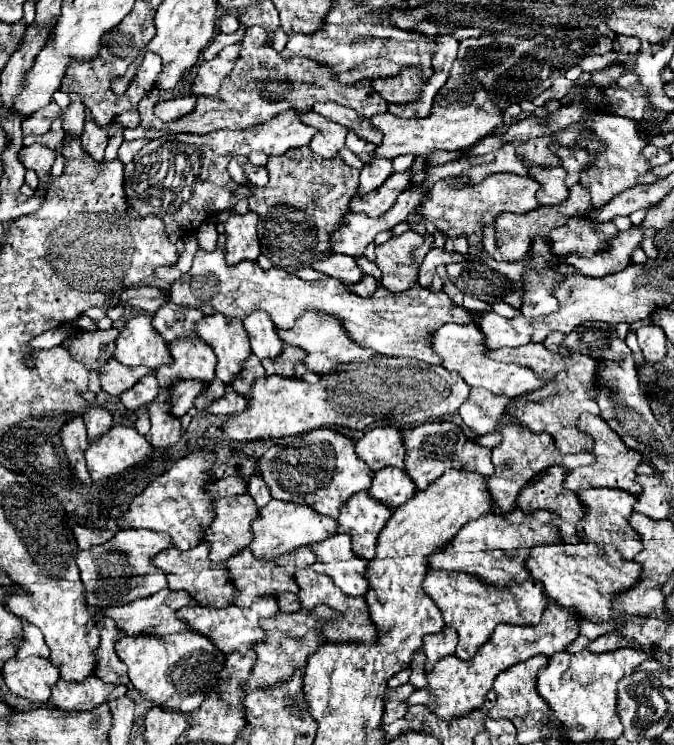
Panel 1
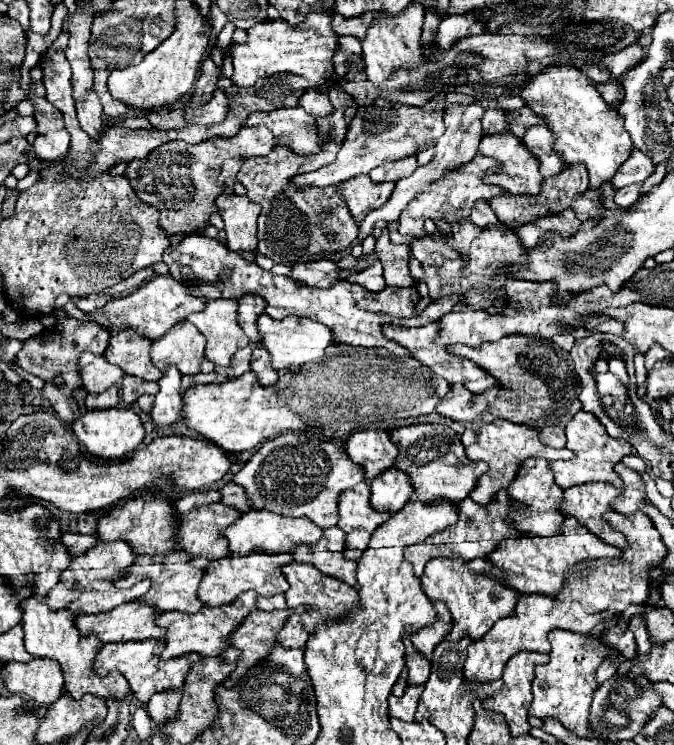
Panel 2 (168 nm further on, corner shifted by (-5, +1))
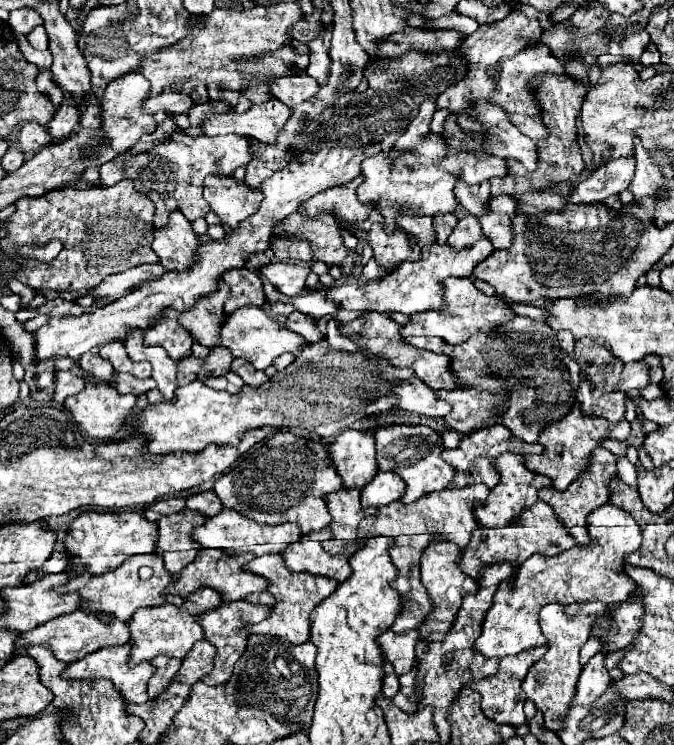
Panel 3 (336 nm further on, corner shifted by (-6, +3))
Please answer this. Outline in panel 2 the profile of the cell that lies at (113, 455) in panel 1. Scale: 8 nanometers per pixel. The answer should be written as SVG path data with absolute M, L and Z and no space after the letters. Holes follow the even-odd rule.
M116 406L100 412L86 412L80 420L74 422L72 430L90 456L106 462L114 462L114 460L122 460L124 456L130 456L144 440L142 420L132 408L124 408L124 406Z

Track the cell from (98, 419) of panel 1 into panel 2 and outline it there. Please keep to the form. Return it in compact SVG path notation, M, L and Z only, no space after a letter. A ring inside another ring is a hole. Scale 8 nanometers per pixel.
M112 386L112 390L106 390L102 394L88 394L86 408L88 410L108 410L108 408L114 408L118 402L120 402L118 388Z

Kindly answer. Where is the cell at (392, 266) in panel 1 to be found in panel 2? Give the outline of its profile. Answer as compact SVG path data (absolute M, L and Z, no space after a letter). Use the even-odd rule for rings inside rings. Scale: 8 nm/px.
M382 230L382 236L376 240L376 254L384 266L384 280L392 288L414 286L414 278L408 270L410 246L408 244L394 244L388 236L388 230Z

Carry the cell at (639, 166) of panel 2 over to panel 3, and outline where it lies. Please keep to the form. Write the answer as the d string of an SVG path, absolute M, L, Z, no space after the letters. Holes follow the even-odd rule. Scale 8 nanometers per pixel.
M625 158L611 160L599 166L587 180L579 182L571 196L567 198L569 204L597 204L609 196L623 192L629 182L633 180L635 162L625 162Z

